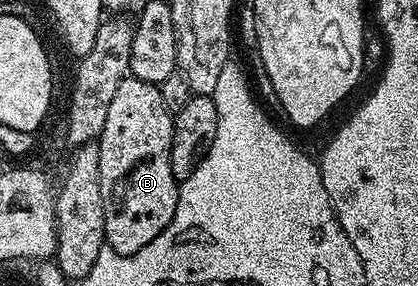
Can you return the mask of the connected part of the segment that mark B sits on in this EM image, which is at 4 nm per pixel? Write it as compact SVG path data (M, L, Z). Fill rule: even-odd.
M133 76L122 78L120 88L116 88L116 96L112 96L112 104L108 104L108 116L104 119L102 133L96 139L100 156L100 196L104 200L106 246L116 254L135 254L144 248L144 244L152 244L152 240L156 240L156 236L168 228L172 212L176 212L180 182L174 177L170 163L173 131L174 115L164 104L164 96L160 96L157 85Z

